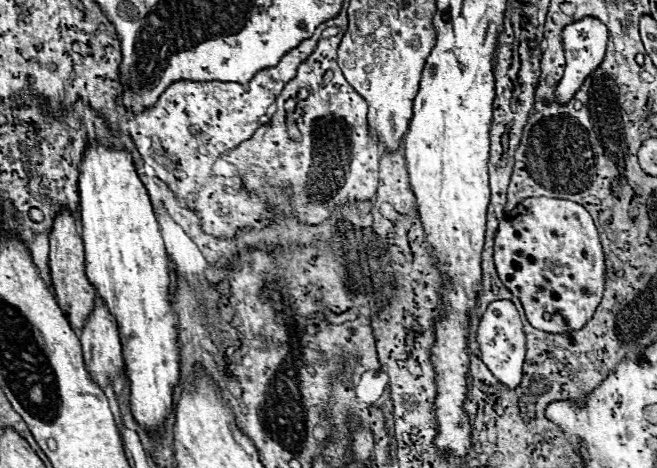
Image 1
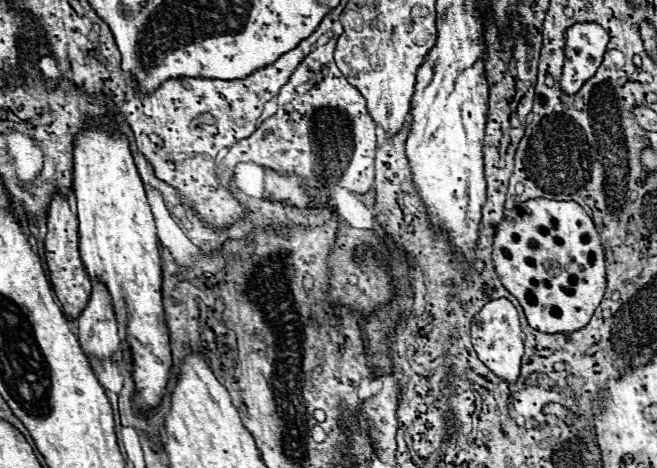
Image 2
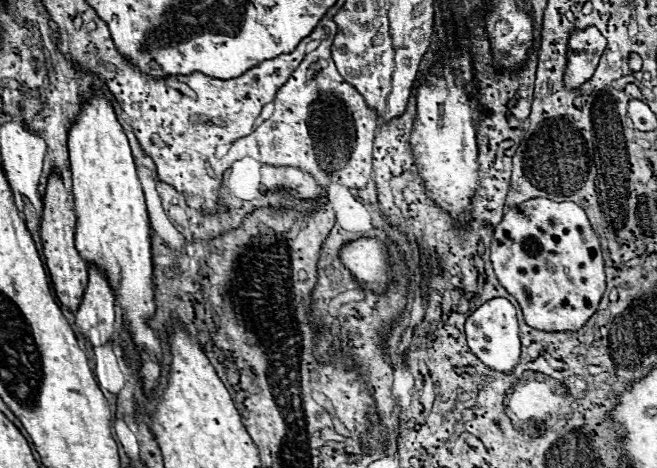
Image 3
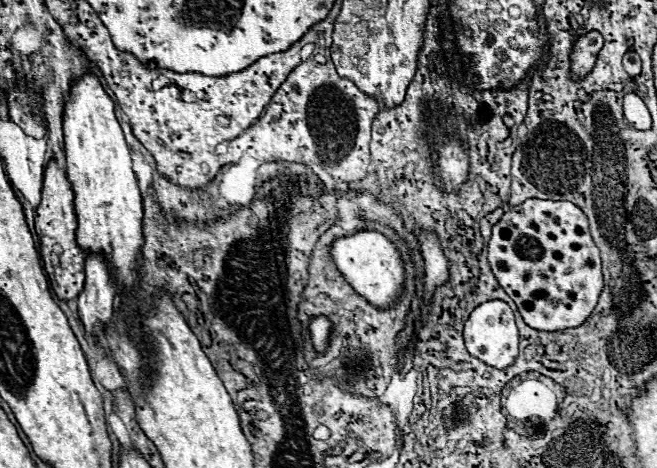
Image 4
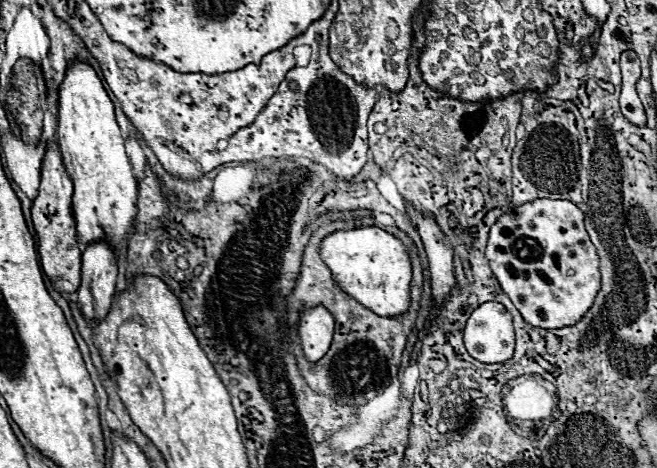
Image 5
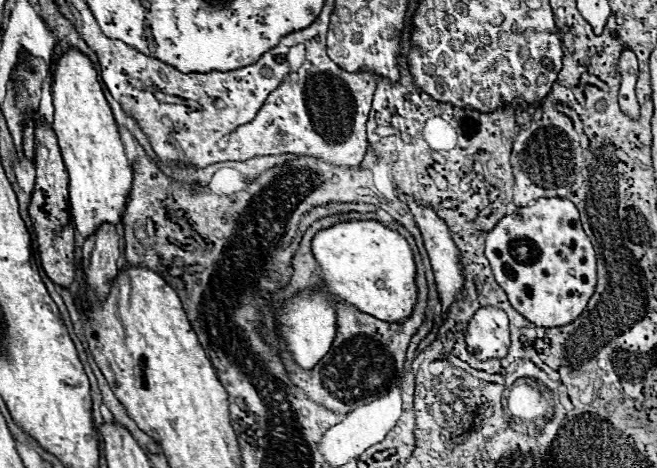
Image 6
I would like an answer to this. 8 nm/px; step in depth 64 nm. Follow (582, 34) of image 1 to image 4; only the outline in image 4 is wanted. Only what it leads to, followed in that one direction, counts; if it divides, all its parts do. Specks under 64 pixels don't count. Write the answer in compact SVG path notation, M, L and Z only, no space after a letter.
M596 30L576 38L572 46L572 54L570 54L570 60L572 60L570 72L574 80L582 80L592 72L596 64L596 56L602 50L602 46L604 46L604 38Z

